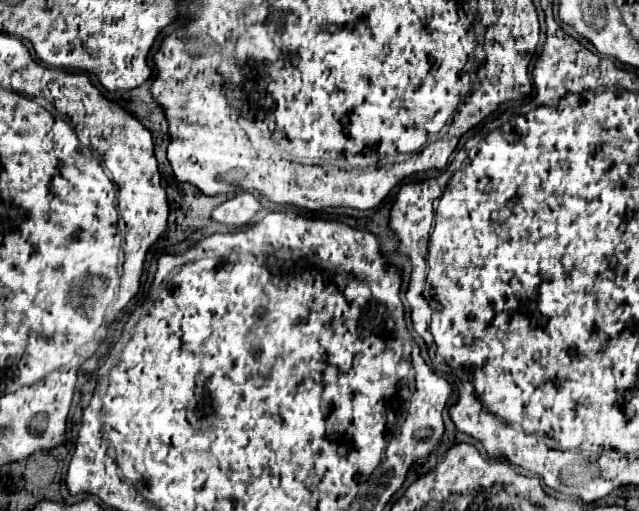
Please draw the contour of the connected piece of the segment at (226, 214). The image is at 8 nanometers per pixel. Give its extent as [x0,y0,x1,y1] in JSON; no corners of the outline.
[211,192,261,226]

